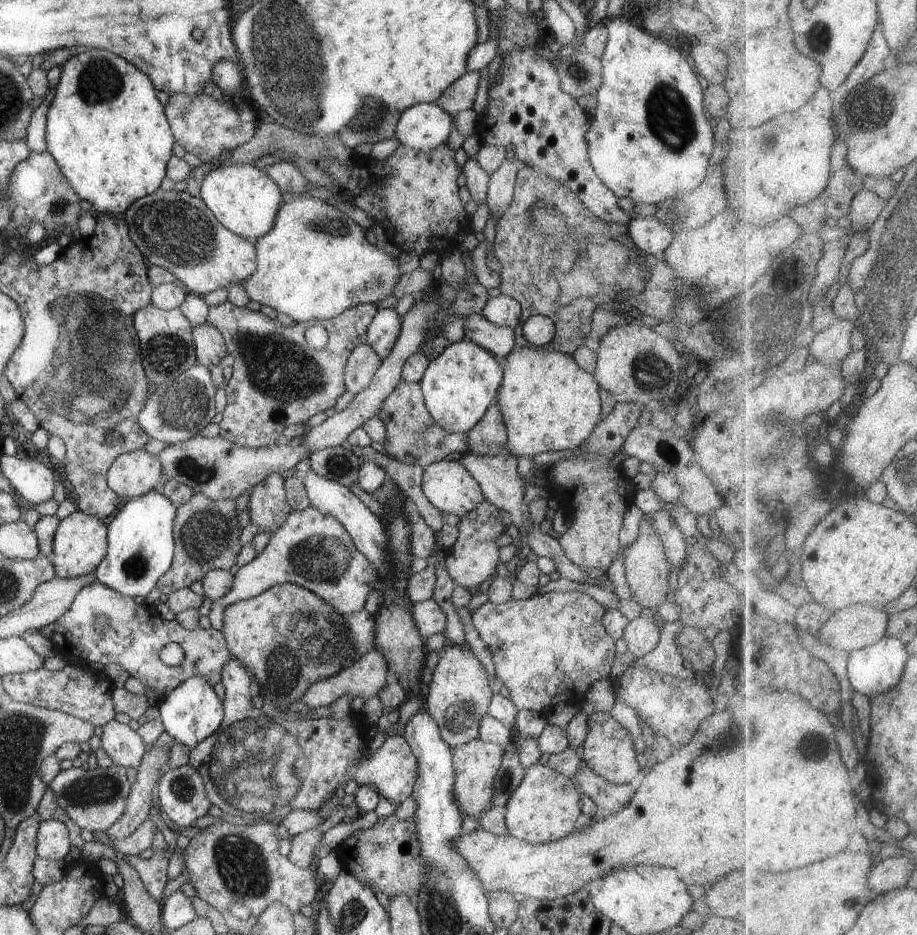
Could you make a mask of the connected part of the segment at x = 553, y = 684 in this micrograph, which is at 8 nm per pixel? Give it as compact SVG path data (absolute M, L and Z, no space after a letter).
M582 592L536 593L525 600L508 600L503 604L486 602L476 608L472 615L472 624L494 660L496 677L504 684L504 693L519 710L528 710L549 715L567 703L574 704L584 699L584 694L594 682L607 678L611 674L613 662L618 656L615 641L602 625L607 609Z

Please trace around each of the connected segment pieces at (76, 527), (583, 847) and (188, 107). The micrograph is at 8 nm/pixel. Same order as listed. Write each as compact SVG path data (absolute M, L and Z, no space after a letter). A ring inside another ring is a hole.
M75 511L64 518L54 534L52 564L56 577L62 579L80 578L86 574L95 573L98 564L108 551L107 528L100 518L89 516L81 511Z
M773 690L766 694L758 694L756 698L750 702L746 700L744 695L734 701L722 705L722 712L715 712L706 718L694 734L691 742L684 746L674 749L672 756L661 762L656 763L644 776L642 785L635 790L632 799L622 811L614 812L614 814L601 813L598 817L588 825L583 825L580 829L574 830L569 836L558 841L529 844L522 840L517 840L509 834L499 836L491 834L486 830L474 830L470 834L462 833L462 836L454 838L454 850L458 850L458 854L462 854L466 858L466 862L470 864L470 868L478 874L484 893L494 892L497 890L506 890L512 894L522 894L525 898L534 898L535 900L556 900L578 892L584 889L592 880L604 878L614 870L620 868L634 868L634 866L660 866L662 868L674 869L679 878L687 886L703 886L707 888L714 886L716 880L720 880L726 874L732 874L734 870L764 870L764 872L786 872L786 870L796 870L808 864L814 864L818 860L827 860L834 855L848 851L848 846L852 842L852 836L859 831L859 812L857 805L856 793L854 792L854 784L852 784L852 775L850 768L846 766L846 762L842 760L840 754L840 746L838 746L838 730L835 720L827 713L814 707L810 700L802 698L802 694L796 694L792 690ZM814 730L822 730L822 736L828 740L830 746L830 754L822 760L814 760L810 756L804 754L802 750L802 742L808 738L808 734L814 734Z
M172 94L164 106L175 142L182 145L187 153L193 154L203 163L210 163L222 152L231 152L247 144L254 137L256 126L253 122L242 122L237 108L228 101L216 100L208 94Z

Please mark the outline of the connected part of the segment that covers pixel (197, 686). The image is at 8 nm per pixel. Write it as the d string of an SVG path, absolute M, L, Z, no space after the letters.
M192 676L180 686L176 686L165 698L159 702L160 719L164 724L164 731L176 740L192 749L204 738L209 738L222 723L223 700L218 698L214 685L210 684L204 676Z

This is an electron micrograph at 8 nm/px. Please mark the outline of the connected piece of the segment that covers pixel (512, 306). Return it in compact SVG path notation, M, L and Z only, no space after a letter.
M507 295L489 298L482 310L482 317L498 327L516 329L520 325L521 305Z

